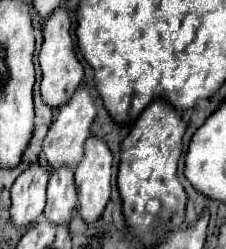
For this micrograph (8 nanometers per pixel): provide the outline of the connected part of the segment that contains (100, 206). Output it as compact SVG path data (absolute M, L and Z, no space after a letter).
M90 135L84 143L84 157L76 167L76 191L80 215L88 223L98 219L110 201L112 151L102 137Z

